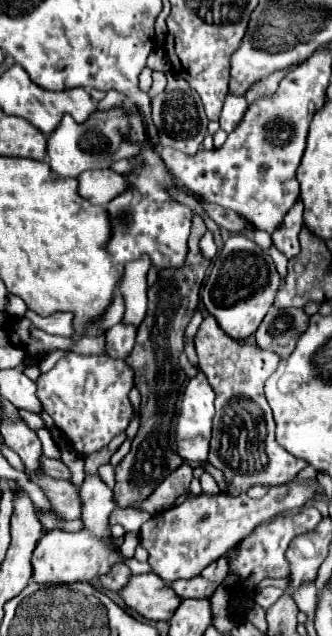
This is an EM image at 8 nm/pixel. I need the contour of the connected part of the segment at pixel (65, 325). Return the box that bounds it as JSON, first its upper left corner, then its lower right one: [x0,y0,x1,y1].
[25,310,73,336]

